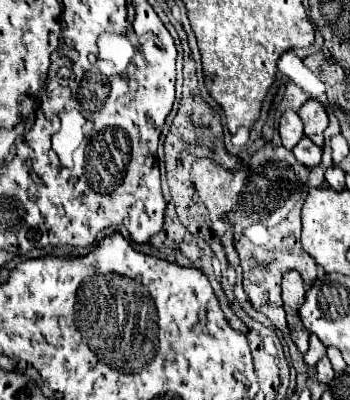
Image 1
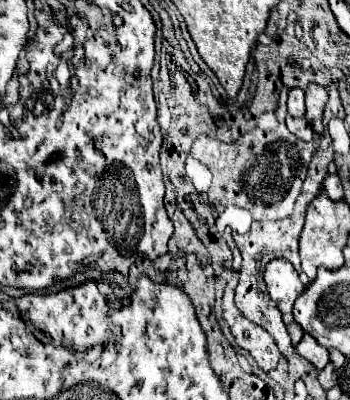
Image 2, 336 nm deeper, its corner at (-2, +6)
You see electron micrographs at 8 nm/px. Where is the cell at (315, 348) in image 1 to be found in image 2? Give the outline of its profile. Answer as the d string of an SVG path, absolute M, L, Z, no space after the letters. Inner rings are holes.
M308 332L304 334L304 338L296 346L296 350L298 350L300 356L304 356L308 362L312 362L318 370L322 370L330 362L328 360L328 350L324 346L320 346Z

